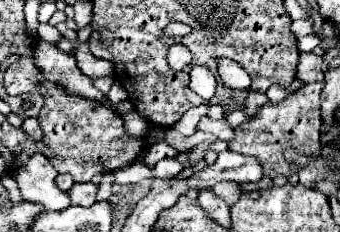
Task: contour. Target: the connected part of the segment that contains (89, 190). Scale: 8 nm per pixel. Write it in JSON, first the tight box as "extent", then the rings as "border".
{"extent":[67,183,97,207],"border":[[[75,183],[69,191],[67,191],[71,205],[81,207],[91,207],[95,203],[95,195],[97,195],[97,185],[95,183]]]}

